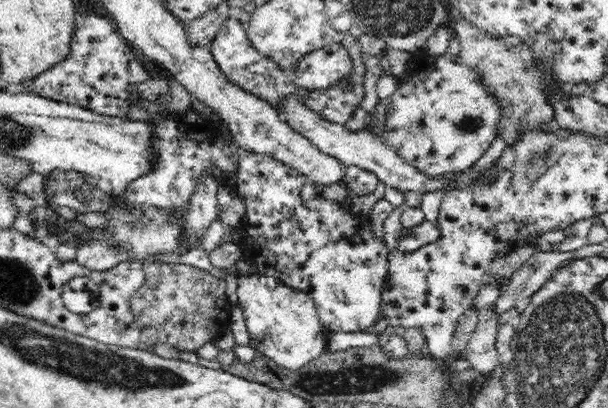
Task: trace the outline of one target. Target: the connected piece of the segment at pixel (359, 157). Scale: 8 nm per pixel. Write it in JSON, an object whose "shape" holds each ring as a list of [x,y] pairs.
{"shape":[[[285,92],[276,103],[283,119],[286,120],[301,134],[306,135],[313,140],[320,148],[327,153],[339,156],[348,166],[359,165],[365,169],[370,169],[377,174],[381,183],[385,183],[387,187],[401,191],[401,193],[437,193],[437,191],[449,191],[449,189],[459,189],[460,171],[448,171],[442,174],[429,174],[415,166],[409,165],[403,161],[397,154],[393,153],[388,147],[382,144],[381,136],[375,136],[371,131],[375,131],[372,127],[369,131],[364,128],[350,132],[348,128],[338,123],[331,123],[322,119],[315,111],[302,102],[298,95],[293,92]]]}

